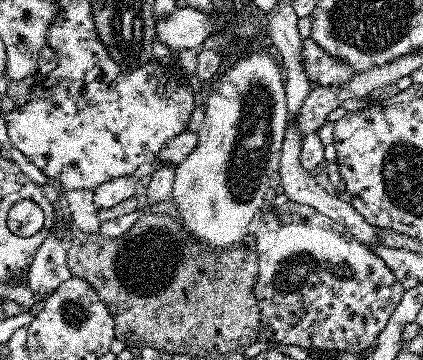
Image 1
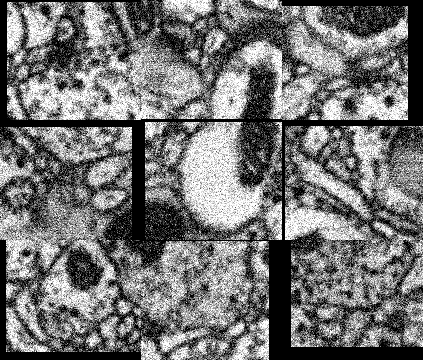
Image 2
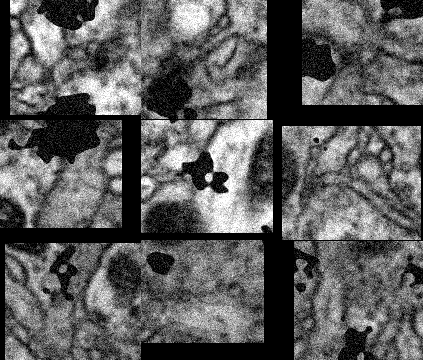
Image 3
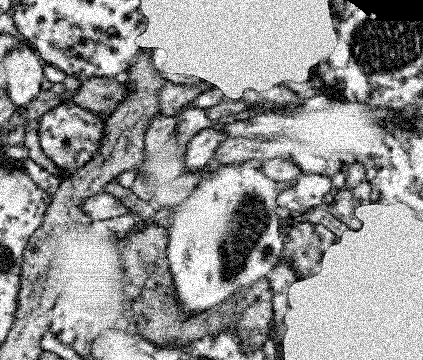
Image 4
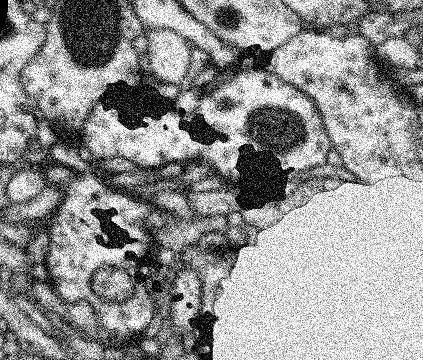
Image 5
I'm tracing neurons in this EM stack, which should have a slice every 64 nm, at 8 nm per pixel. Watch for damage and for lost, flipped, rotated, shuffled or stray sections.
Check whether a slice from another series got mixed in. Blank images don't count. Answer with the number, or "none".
5

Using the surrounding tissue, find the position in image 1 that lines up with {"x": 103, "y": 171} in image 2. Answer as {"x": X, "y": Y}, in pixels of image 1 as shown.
{"x": 106, "y": 195}

